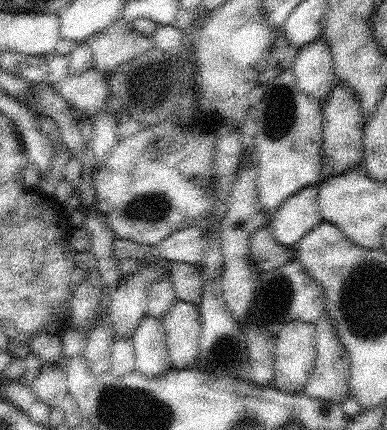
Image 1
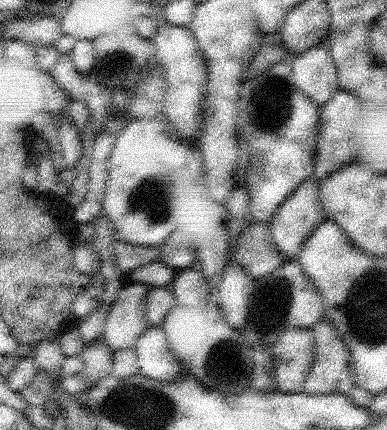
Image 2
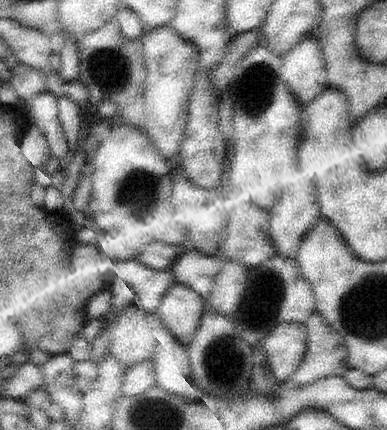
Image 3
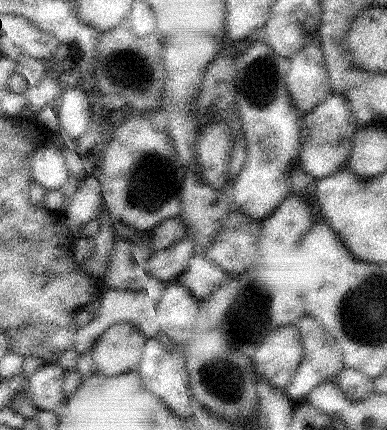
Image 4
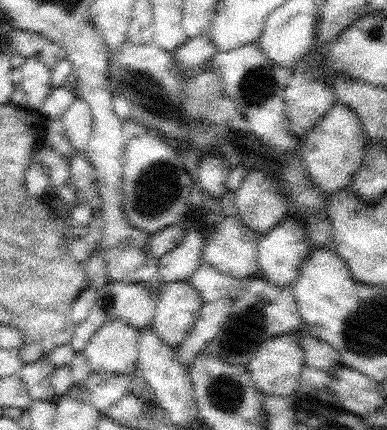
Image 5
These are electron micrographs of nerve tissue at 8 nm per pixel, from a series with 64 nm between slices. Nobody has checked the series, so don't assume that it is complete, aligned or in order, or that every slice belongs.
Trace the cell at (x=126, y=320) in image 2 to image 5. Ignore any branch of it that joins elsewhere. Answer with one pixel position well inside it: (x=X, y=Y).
(x=117, y=350)

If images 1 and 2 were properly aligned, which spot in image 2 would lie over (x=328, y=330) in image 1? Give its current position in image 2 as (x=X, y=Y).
(x=334, y=329)

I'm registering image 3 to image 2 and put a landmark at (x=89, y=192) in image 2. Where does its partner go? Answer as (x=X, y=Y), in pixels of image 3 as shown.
(x=77, y=189)

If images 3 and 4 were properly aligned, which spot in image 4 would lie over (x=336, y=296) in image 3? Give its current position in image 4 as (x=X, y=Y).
(x=334, y=292)

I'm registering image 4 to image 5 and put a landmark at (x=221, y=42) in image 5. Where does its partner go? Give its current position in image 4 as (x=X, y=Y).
(x=223, y=33)

